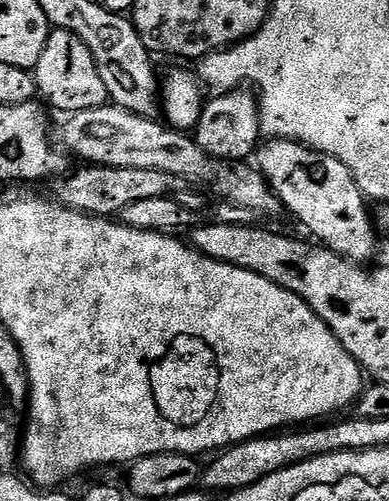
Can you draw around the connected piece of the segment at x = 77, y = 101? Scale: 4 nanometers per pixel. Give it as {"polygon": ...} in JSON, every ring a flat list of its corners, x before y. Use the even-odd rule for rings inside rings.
{"polygon":[[52,30,45,41,41,61,33,68,38,94,48,104,52,103,62,113,74,113,85,109,97,109,108,102,105,81,93,61,93,53,71,31]]}

